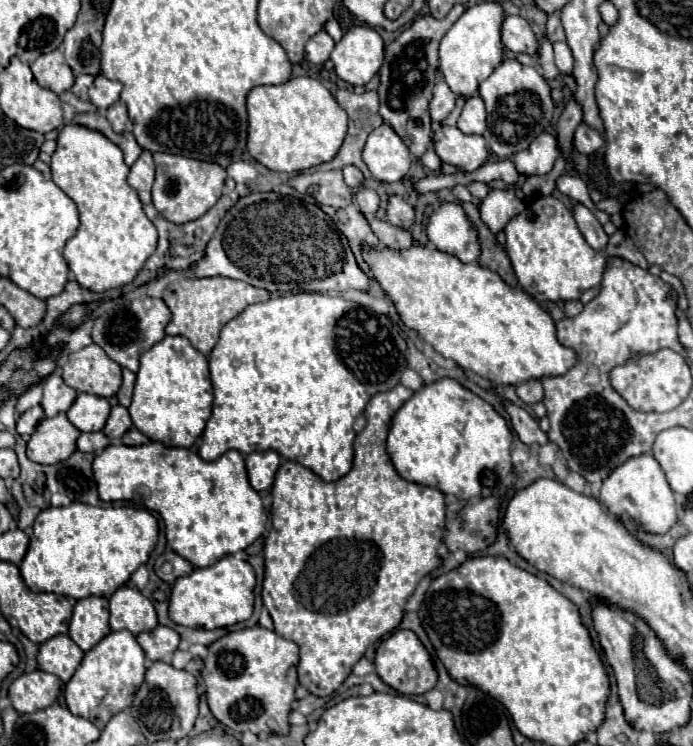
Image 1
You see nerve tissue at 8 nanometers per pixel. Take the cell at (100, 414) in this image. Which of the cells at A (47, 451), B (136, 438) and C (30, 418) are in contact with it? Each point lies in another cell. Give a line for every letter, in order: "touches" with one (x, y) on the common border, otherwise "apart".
A: touches (72, 423)
B: apart
C: apart

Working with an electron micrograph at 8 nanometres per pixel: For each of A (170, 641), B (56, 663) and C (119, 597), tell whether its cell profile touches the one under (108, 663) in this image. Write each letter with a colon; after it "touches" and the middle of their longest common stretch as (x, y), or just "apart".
A: touches (142, 649)
B: touches (76, 669)
C: touches (125, 629)

